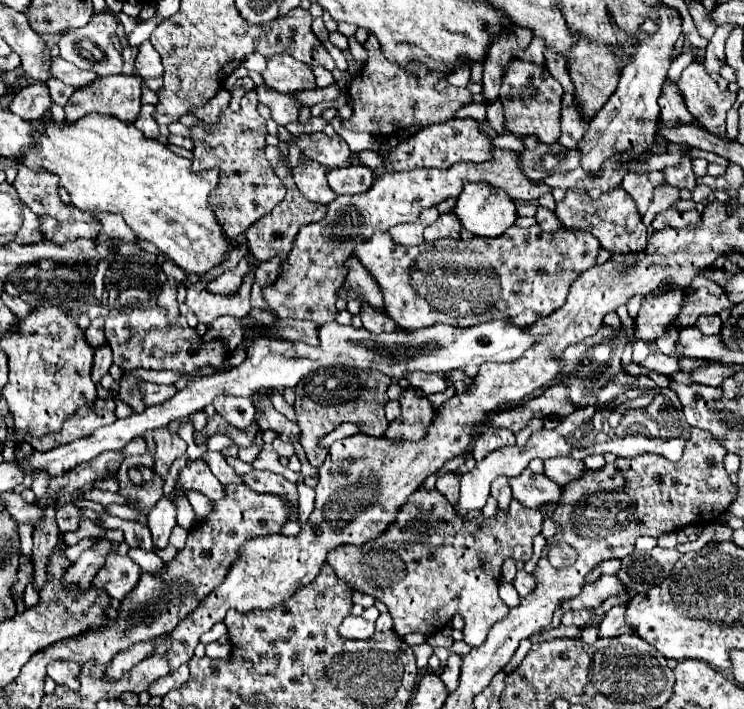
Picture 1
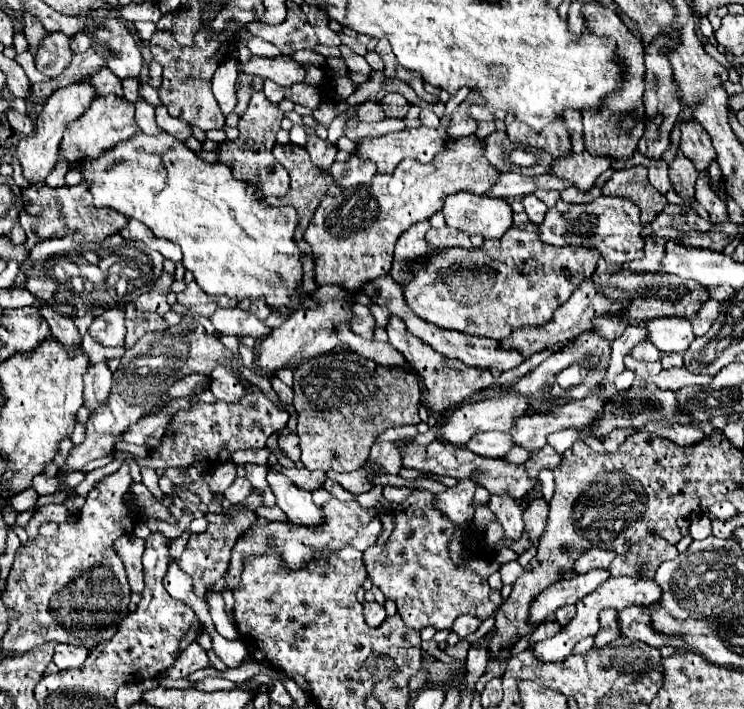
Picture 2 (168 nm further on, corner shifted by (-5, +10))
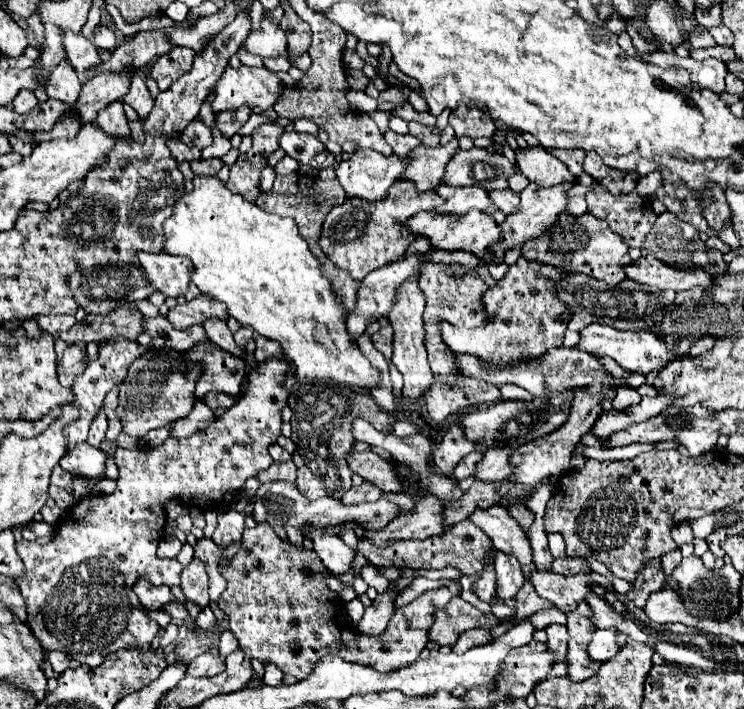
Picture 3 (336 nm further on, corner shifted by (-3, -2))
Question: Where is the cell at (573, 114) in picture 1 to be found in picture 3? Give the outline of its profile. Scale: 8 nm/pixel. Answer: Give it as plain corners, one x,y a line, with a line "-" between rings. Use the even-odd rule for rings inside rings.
553,149
548,151
551,152
553,156
557,156
557,158
559,158
559,160
561,160
569,170
571,170
571,174
573,174
573,176
579,176
579,174
583,172
583,162
586,155
584,150

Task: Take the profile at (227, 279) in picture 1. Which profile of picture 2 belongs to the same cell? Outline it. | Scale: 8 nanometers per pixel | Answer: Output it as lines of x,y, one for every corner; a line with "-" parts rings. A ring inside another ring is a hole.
161,132
161,134
157,134
157,136
135,134
133,138
123,140
123,142
119,142
115,148
103,152
101,158
97,158
97,160
87,160
87,162
81,166
81,170
83,170
83,180
91,182
91,188
89,188
89,190
91,190
91,194
93,194
93,206
95,206
95,208
105,208
105,206
107,206
107,208
113,208
113,210
117,210
119,214
123,214
123,216
127,216
127,218
135,218
135,220
143,222
157,238
167,238
167,240
171,240
171,242
177,242
177,244
181,246
181,250
183,250
183,266
195,274
195,282
201,286
201,290
203,290
205,294
213,294
213,296
225,294
225,296
229,296
229,298
233,298
233,300
245,300
245,298
247,298
247,300
251,300
251,302
263,298
265,304
267,304
271,310
279,310
281,306
285,306
285,308
289,310
289,314
295,312
295,310
299,310
299,308
317,308
317,306
319,306
317,302
313,302
311,294
307,294
307,292
301,290
301,282
303,282
301,256
303,256
303,252
299,250
297,242
293,240
293,232
295,232
295,228
297,228
297,210
295,210
293,206
281,206
281,208
269,206
263,196
257,196
257,188
253,188
253,184
233,178
231,170
229,170
225,164
221,164
221,162
217,162
217,164
203,162
195,152
191,152
191,150
185,146
185,142
181,142
181,140
173,138
173,136
169,136
167,132
-
295,298
299,300
297,304
293,304

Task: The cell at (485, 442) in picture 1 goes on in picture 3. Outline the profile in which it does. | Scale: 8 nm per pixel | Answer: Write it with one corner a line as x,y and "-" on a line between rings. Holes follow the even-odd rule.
471,452
469,456
465,456
465,458
457,464
457,468
455,468
453,476
455,476
457,480
467,478
469,474
473,474
473,472
475,472
475,468
477,468
477,464
479,464
481,460
483,460
483,452

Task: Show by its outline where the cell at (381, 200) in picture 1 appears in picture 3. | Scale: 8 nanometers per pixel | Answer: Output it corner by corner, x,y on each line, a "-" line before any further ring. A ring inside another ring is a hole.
397,180
389,188
389,196
383,196
381,200
365,200
355,196
347,198
345,204
331,208
321,228
319,246
339,270
349,272
353,280
363,280
367,272
391,262
399,262
405,256
409,244
417,240
413,232
409,232
409,238
403,238
407,218
421,210
435,210
441,204
443,198
437,194
437,188
419,192
411,180

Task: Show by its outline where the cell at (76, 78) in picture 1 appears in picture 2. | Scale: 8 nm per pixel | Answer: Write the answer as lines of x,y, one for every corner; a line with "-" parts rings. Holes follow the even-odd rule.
101,68
95,76
91,76
91,84
97,88
99,96
107,96
107,94
123,96
121,80
117,76
113,76
113,72
109,72
109,68

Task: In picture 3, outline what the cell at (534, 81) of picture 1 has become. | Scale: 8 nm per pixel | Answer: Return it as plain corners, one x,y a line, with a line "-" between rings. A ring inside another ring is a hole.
539,146
517,148
515,158
517,158
521,172
529,180
533,180
541,186
557,186
557,184
575,180
575,176
569,172
569,168
561,160
557,160
551,152
547,152
545,148
539,148

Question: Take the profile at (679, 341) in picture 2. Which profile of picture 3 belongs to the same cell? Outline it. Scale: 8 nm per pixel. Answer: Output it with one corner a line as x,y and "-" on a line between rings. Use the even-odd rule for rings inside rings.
599,322
581,330
581,340
579,340
577,348
583,352
589,352
589,354
595,354
595,356
609,356
625,370
639,372
639,374
649,374
653,370
661,370
663,366
667,366
671,360
677,358
677,352
667,344
667,338
657,336
655,332
617,330
617,328
611,328
607,324
599,324

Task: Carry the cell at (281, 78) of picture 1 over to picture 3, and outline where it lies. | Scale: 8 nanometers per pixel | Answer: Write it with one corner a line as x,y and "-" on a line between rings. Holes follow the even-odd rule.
241,66
237,70
227,68
215,86
213,112
233,110
243,104
255,108
271,108
283,94
283,82
275,72
267,68

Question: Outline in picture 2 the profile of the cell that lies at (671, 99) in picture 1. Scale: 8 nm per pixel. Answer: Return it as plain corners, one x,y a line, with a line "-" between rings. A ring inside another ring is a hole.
691,120
681,126
681,152
693,162
697,172
707,172
709,164
715,160
715,150
707,132
703,132
697,120

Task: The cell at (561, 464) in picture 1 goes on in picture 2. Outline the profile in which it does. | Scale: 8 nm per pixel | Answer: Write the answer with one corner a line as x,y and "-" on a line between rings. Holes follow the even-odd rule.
547,444
541,450
533,452
523,466
525,466
525,470
529,472
531,478
537,478
539,476
539,470
543,470
543,468
553,470
557,464
561,464
561,456

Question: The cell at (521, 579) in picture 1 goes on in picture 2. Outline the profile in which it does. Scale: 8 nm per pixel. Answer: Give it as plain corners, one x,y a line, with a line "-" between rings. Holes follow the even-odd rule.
507,562
499,566
499,574
501,574
503,584
515,584
517,576
523,574
523,566
519,562

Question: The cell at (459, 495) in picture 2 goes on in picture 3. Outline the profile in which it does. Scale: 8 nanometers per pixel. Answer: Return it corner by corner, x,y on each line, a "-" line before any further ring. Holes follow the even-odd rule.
423,494
413,514
397,516
391,524
387,524
387,530
383,528
383,532
363,532
363,536
375,540
375,544
387,544
387,540
401,540
401,538
423,540
439,536
447,528
443,508
445,506
437,496

